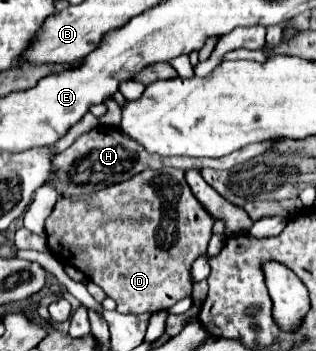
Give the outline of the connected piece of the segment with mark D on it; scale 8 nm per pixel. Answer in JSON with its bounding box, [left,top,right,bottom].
[46,169,214,315]

